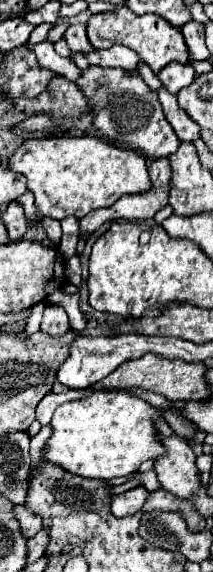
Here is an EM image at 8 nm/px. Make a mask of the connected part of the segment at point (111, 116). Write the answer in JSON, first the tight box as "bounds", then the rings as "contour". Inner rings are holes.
{"bounds":[75,66,181,158],"contour":[[[87,66],[75,80],[81,92],[89,98],[89,112],[93,114],[93,128],[107,140],[119,142],[141,150],[149,158],[161,158],[173,154],[181,140],[173,134],[173,128],[163,116],[157,92],[153,92],[139,74],[129,74],[127,70],[113,70],[103,66]]]}

